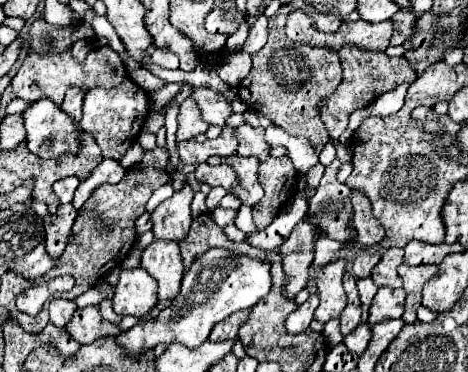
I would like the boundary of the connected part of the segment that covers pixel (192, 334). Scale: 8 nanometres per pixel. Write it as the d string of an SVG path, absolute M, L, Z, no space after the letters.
M208 249L206 253L198 255L194 263L184 273L182 291L180 295L160 311L156 321L140 321L132 329L120 333L118 345L122 345L128 355L140 353L142 349L154 349L158 343L170 345L174 341L186 347L198 347L204 343L212 331L212 327L240 309L254 307L272 287L270 275L270 261L264 259L250 259L244 255L234 255L226 249Z

